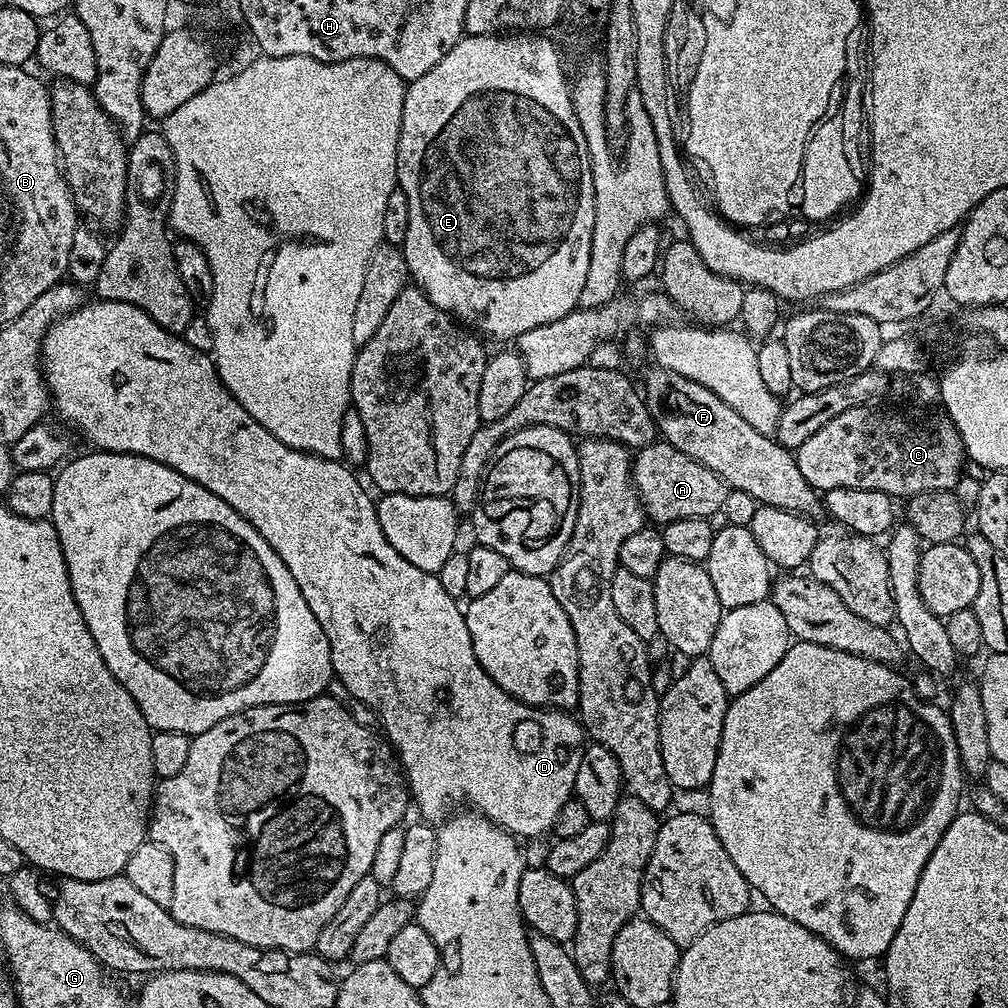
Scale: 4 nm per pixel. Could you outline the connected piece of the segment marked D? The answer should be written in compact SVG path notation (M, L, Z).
M99 298L93 299L91 302L85 302L68 313L67 316L62 316L58 320L53 320L52 325L48 327L48 333L44 335L44 341L40 347L42 357L42 375L45 384L48 386L50 393L50 404L56 412L65 420L63 423L76 424L76 428L89 440L93 449L102 452L125 452L126 454L134 454L142 458L150 458L154 462L162 462L162 466L170 466L174 470L178 470L178 474L182 474L186 478L190 478L194 482L198 482L198 486L202 486L206 490L210 490L210 494L218 494L218 498L222 498L222 502L226 502L233 510L236 511L242 518L246 518L246 522L250 522L250 526L254 526L254 530L258 530L258 534L262 534L262 538L266 538L266 542L278 554L278 558L282 558L282 562L286 566L286 570L290 570L290 574L294 578L294 582L298 582L298 590L302 590L302 598L306 598L306 606L310 606L310 610L314 613L314 618L318 618L318 626L322 626L322 630L326 634L326 638L330 642L330 658L332 659L333 673L342 682L342 686L346 686L346 690L354 698L358 698L366 706L370 706L375 712L379 727L382 729L383 735L386 737L389 744L392 745L400 762L400 767L404 769L404 775L408 781L408 791L410 793L411 803L414 808L420 811L419 819L424 822L443 822L448 819L453 811L452 800L456 804L460 804L465 800L465 805L471 806L480 815L485 816L488 820L492 820L500 828L505 828L507 832L512 833L517 838L525 838L524 836L540 836L543 832L551 833L556 827L556 819L558 818L558 810L562 810L562 806L566 806L566 802L573 799L576 790L576 779L578 778L578 762L582 762L582 754L586 747L586 733L577 717L569 714L567 711L559 708L534 708L531 704L523 704L520 700L515 700L510 694L506 694L506 690L502 690L502 686L498 686L494 682L494 678L490 678L490 674L486 674L486 670L482 670L482 666L478 662L478 658L474 658L474 642L470 642L470 630L466 630L466 618L464 617L464 608L461 607L453 596L446 594L446 590L442 590L442 582L439 575L427 572L426 570L418 570L418 566L414 566L410 562L406 562L406 558L402 558L402 554L398 554L398 550L394 550L394 546L390 546L390 542L386 542L386 534L382 534L382 526L378 522L378 514L376 513L376 500L373 497L368 497L368 492L362 485L356 481L356 476L351 467L347 463L340 460L327 460L321 456L315 456L313 452L299 452L290 446L286 446L278 438L274 438L274 434L270 434L270 430L266 430L266 426L262 426L254 418L250 418L250 414L237 400L229 394L227 388L220 380L220 375L216 372L216 361L212 359L207 352L199 352L191 348L185 342L183 335L176 335L166 331L158 322L154 322L150 318L150 314L143 312L138 306L128 305L122 301L102 300Z

